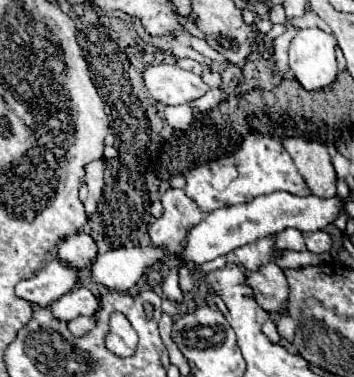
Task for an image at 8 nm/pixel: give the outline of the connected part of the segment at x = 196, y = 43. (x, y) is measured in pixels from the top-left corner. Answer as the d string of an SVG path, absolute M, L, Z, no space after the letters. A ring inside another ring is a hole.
M191 36L191 48L193 48L193 50L197 50L197 52L201 52L203 56L207 56L207 58L211 58L211 60L225 62L221 54L217 54L213 48L209 48L209 46L207 46L207 44L205 44L201 38L197 38L197 36Z

